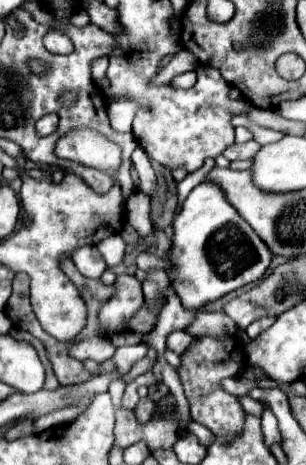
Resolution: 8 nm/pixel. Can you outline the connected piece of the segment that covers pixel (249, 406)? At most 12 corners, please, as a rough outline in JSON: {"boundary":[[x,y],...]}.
{"boundary":[[242,396],[240,404],[246,414],[262,416],[264,404]]}

